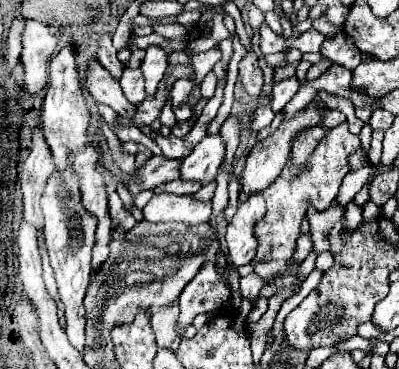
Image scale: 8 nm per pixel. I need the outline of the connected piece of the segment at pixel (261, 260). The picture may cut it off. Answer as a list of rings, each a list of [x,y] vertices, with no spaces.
[[[342,123],[334,129],[330,129],[330,133],[320,141],[320,145],[316,147],[316,151],[310,155],[308,163],[310,169],[302,175],[298,175],[298,167],[292,167],[292,163],[286,163],[286,169],[282,171],[282,175],[262,191],[266,205],[268,205],[268,213],[266,217],[256,225],[256,237],[260,241],[258,245],[258,253],[254,259],[254,271],[264,277],[270,279],[274,273],[284,273],[284,277],[276,279],[274,285],[280,289],[294,285],[296,283],[296,269],[298,265],[290,263],[290,257],[294,253],[296,247],[296,239],[300,233],[300,223],[306,217],[306,205],[312,203],[316,209],[328,209],[332,195],[338,193],[342,179],[346,177],[346,173],[350,171],[348,165],[348,157],[360,147],[360,139],[358,135],[352,135],[348,131],[348,125]]]

